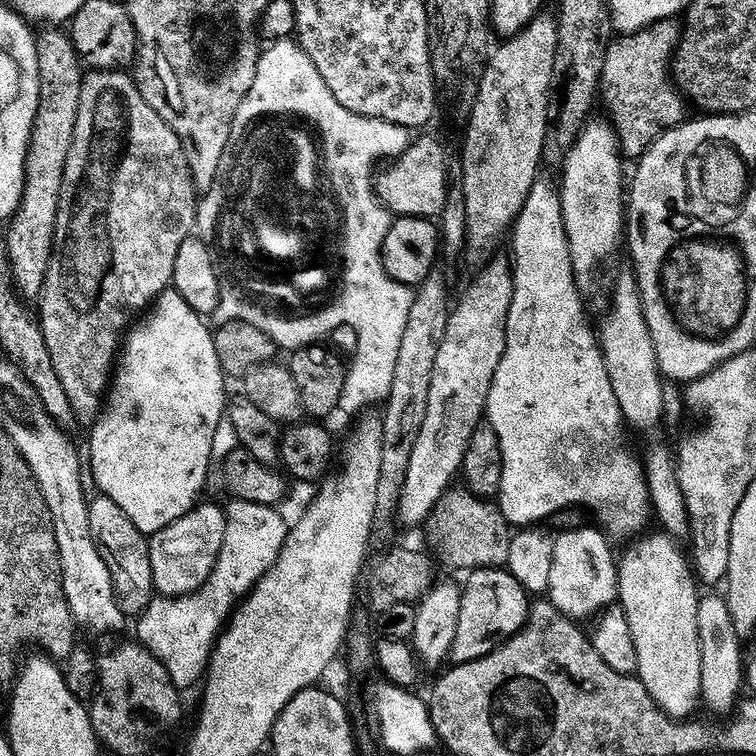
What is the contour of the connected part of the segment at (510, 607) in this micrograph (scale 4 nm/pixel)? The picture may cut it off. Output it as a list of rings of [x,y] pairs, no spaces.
[[[507,567],[474,568],[462,580],[460,605],[458,606],[458,631],[454,634],[454,646],[448,652],[452,664],[470,662],[479,656],[485,656],[508,640],[523,626],[528,617],[530,594],[508,572]]]

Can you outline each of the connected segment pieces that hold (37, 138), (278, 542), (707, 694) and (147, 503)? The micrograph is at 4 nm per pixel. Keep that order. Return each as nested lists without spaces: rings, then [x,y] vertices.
[[[44,26],[35,33],[36,57],[38,58],[38,110],[34,114],[32,133],[28,139],[28,153],[24,163],[24,185],[20,205],[7,221],[8,233],[3,237],[8,247],[8,264],[12,267],[12,282],[25,301],[32,302],[44,289],[48,263],[52,260],[52,239],[56,233],[56,215],[62,190],[62,174],[66,166],[66,154],[70,154],[70,142],[74,138],[74,122],[78,118],[78,98],[85,73],[79,56],[67,31],[56,26]]]
[[[235,498],[229,501],[224,508],[226,534],[222,538],[222,550],[201,588],[184,596],[153,598],[137,619],[140,621],[136,624],[135,639],[166,666],[173,684],[180,690],[201,679],[217,635],[225,627],[230,613],[276,561],[288,536],[289,525],[284,524],[275,507]]]
[[[704,593],[697,599],[699,636],[699,686],[701,701],[714,712],[727,715],[731,713],[739,701],[740,688],[744,686],[744,652],[737,631],[734,630],[728,604],[723,595]]]
[[[169,286],[163,292],[159,292],[147,309],[144,318],[145,320],[141,324],[139,322],[133,323],[123,337],[122,351],[119,353],[118,363],[115,365],[114,375],[111,377],[106,399],[101,407],[100,415],[90,426],[89,432],[92,433],[88,436],[89,448],[88,456],[86,452],[86,460],[87,463],[88,460],[92,463],[92,480],[100,487],[97,489],[103,495],[110,497],[122,509],[126,514],[126,518],[130,518],[130,522],[134,522],[134,526],[139,532],[151,534],[162,530],[170,522],[182,518],[182,514],[190,511],[201,499],[200,491],[205,491],[208,470],[213,463],[210,442],[214,442],[214,426],[218,426],[218,422],[226,412],[226,399],[224,400],[226,377],[220,368],[218,354],[214,350],[210,328],[204,325],[207,323],[197,312],[190,310],[190,306],[186,306],[186,298],[182,298],[182,294],[178,294],[175,288]]]

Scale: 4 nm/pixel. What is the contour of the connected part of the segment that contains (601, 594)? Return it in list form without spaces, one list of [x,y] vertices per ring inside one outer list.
[[[583,526],[557,532],[552,536],[554,555],[550,566],[550,582],[546,599],[558,610],[562,610],[562,614],[577,622],[584,622],[587,616],[595,617],[618,596],[617,557],[615,555],[612,557],[612,548],[608,545],[609,537],[599,527],[591,527]]]

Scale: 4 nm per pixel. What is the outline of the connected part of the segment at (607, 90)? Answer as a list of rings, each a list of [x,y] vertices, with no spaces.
[[[675,19],[660,20],[657,24],[648,24],[631,34],[620,34],[605,47],[604,61],[600,71],[599,99],[604,99],[607,119],[616,131],[617,145],[625,157],[638,158],[641,156],[667,128],[676,128],[686,119],[686,101],[680,95],[679,88],[672,83],[670,75],[670,61],[672,53],[680,42],[681,25]]]

